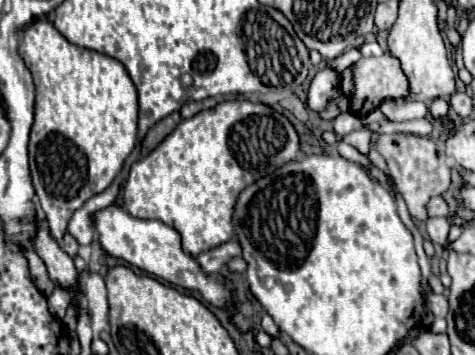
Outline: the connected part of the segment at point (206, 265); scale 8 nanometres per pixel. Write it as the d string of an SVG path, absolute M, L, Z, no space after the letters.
M228 240L228 242L220 244L208 252L202 252L200 256L196 256L196 260L200 262L200 266L206 274L216 276L226 266L226 262L234 256L242 256L242 248L240 248L238 240Z

